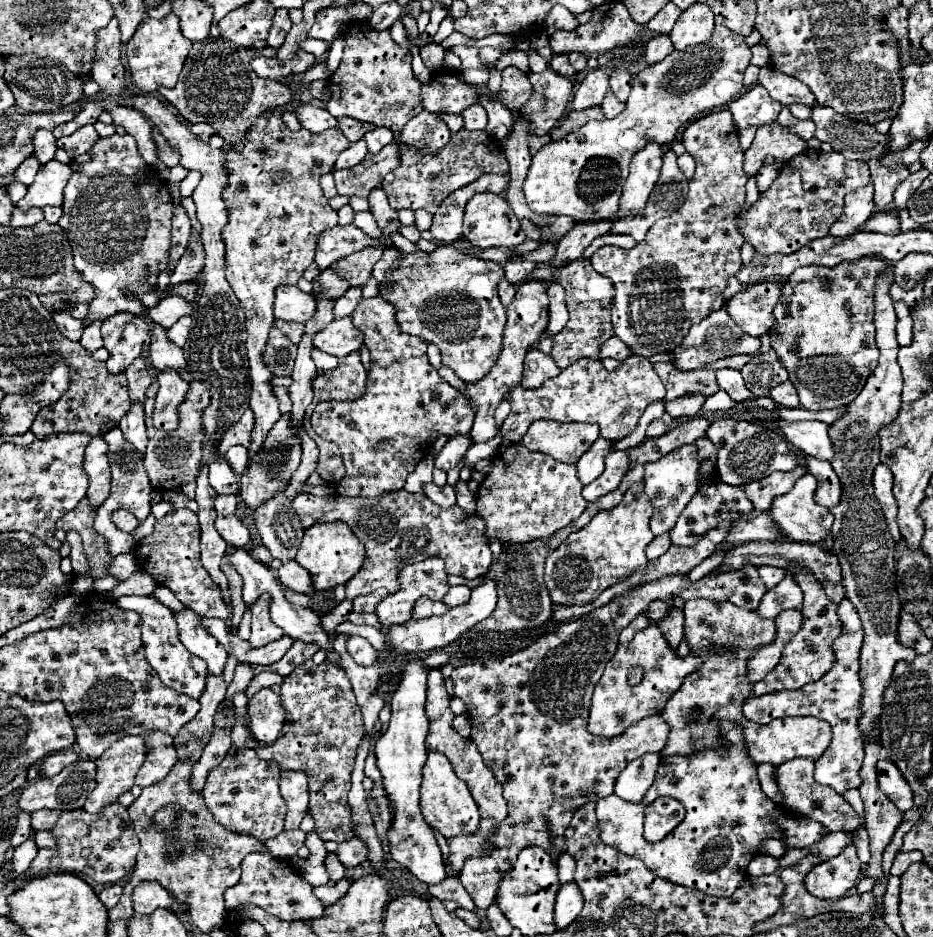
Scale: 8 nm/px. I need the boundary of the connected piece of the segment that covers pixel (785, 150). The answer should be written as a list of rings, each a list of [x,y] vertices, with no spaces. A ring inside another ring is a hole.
[[[777,122],[769,126],[761,126],[755,134],[755,140],[749,150],[745,150],[743,172],[749,176],[757,176],[759,168],[765,164],[767,154],[777,162],[787,162],[791,156],[801,154],[807,148],[807,142],[797,134],[781,128]]]

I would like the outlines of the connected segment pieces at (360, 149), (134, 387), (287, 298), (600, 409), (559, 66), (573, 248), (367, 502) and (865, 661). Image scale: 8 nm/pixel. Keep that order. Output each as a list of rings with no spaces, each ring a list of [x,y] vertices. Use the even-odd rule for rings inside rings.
[[[363,140],[359,142],[353,142],[347,150],[343,150],[335,162],[335,170],[341,170],[341,168],[351,168],[355,164],[359,164],[367,154],[367,144]]]
[[[137,358],[125,372],[127,380],[129,380],[129,396],[131,402],[143,402],[145,400],[145,390],[151,384],[151,374],[145,366],[145,362],[141,358]]]
[[[279,286],[275,290],[275,318],[285,322],[307,322],[315,314],[315,298],[297,286]]]
[[[629,356],[613,372],[607,371],[601,360],[581,358],[571,362],[571,366],[561,370],[559,376],[543,382],[543,386],[535,390],[515,386],[507,394],[507,400],[511,404],[511,414],[501,426],[501,436],[511,442],[519,442],[527,432],[527,426],[541,418],[557,422],[593,422],[599,424],[605,440],[619,442],[633,432],[649,404],[665,400],[665,386],[647,358]],[[559,410],[565,416],[559,416]]]
[[[557,54],[557,56],[553,56],[553,60],[551,60],[551,70],[555,70],[557,74],[561,74],[561,76],[575,76],[577,72],[575,72],[575,68],[569,64],[569,60],[567,60],[567,56],[565,54]]]
[[[597,222],[597,224],[575,224],[571,232],[567,232],[557,246],[557,254],[551,260],[551,266],[559,266],[559,262],[573,262],[581,256],[581,252],[601,234],[611,232],[611,222]]]
[[[399,490],[399,494],[383,494],[383,498],[351,498],[341,494],[317,498],[311,494],[299,494],[293,498],[291,508],[299,514],[305,528],[319,522],[345,522],[365,546],[365,562],[361,570],[347,582],[347,598],[325,618],[321,618],[323,630],[327,630],[331,636],[335,636],[335,628],[347,620],[355,596],[369,594],[375,588],[387,588],[391,594],[399,590],[397,576],[399,570],[407,564],[439,556],[445,560],[447,574],[479,578],[489,570],[489,564],[493,562],[489,542],[483,534],[483,518],[479,518],[479,514],[465,514],[459,506],[441,508],[425,494],[409,494],[405,490]]]
[[[893,268],[883,272],[877,278],[877,294],[875,294],[875,328],[877,328],[877,348],[881,350],[879,366],[867,378],[861,394],[851,402],[843,416],[829,426],[829,438],[835,450],[835,458],[831,460],[833,470],[839,476],[843,486],[843,498],[839,506],[829,512],[835,516],[831,534],[833,534],[833,554],[839,560],[843,572],[843,588],[845,596],[851,600],[859,618],[863,622],[863,648],[861,648],[861,682],[863,682],[863,700],[861,710],[863,718],[859,720],[859,728],[863,738],[869,740],[869,734],[875,730],[877,718],[881,714],[883,690],[891,682],[893,668],[899,660],[911,662],[915,658],[915,650],[899,644],[897,640],[897,622],[901,604],[895,592],[895,542],[887,530],[885,516],[881,512],[879,500],[871,490],[871,478],[879,460],[879,430],[887,426],[887,422],[895,420],[901,406],[901,388],[903,376],[897,364],[899,344],[895,338],[895,310],[893,300],[889,296],[889,286],[893,284]]]

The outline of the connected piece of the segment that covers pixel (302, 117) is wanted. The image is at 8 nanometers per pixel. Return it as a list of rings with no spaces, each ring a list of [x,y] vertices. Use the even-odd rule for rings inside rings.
[[[313,104],[297,106],[295,114],[297,114],[297,120],[301,122],[301,126],[311,132],[323,132],[327,128],[337,126],[337,118],[333,118],[325,108],[317,108]]]

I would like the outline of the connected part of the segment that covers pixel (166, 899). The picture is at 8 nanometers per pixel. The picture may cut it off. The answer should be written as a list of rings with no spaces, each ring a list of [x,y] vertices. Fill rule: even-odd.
[[[141,882],[139,886],[135,886],[131,898],[133,898],[133,910],[139,914],[151,914],[157,908],[187,910],[187,906],[179,904],[159,882]]]

